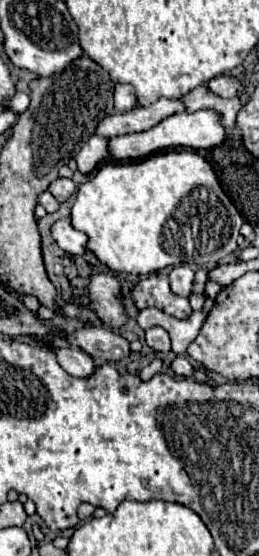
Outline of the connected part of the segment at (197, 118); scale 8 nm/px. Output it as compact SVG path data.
M199 110L193 114L173 114L165 120L161 120L157 126L153 126L151 130L145 132L137 132L137 134L123 134L117 138L109 138L107 140L107 152L109 158L113 160L137 160L143 156L149 156L157 150L163 148L177 148L177 146L187 146L187 148L213 148L217 144L221 144L225 140L225 128L219 122L219 116L213 110Z

